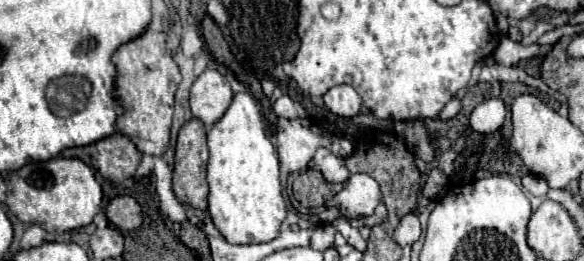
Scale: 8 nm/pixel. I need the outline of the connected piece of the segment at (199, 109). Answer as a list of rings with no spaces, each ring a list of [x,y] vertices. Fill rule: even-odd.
[[[206,69],[190,89],[190,109],[208,129],[220,121],[232,103],[232,87],[224,75],[216,69]]]

